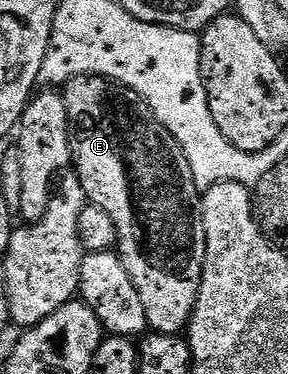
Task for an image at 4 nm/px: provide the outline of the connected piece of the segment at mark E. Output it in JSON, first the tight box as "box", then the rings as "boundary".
{"box":[60,75,206,335],"boundary":[[[78,75],[66,82],[65,86],[61,88],[60,94],[70,122],[70,153],[73,174],[78,176],[80,185],[84,185],[87,200],[93,206],[104,209],[104,213],[108,213],[108,217],[112,217],[112,225],[116,225],[116,233],[118,234],[116,251],[122,260],[124,269],[128,269],[128,277],[132,277],[132,285],[136,285],[136,293],[140,293],[140,302],[144,304],[147,328],[155,335],[182,335],[190,326],[190,318],[200,293],[202,270],[206,260],[206,238],[202,224],[200,189],[192,177],[192,165],[188,165],[188,157],[184,157],[184,149],[175,141],[172,133],[168,133],[164,129],[164,125],[160,125],[160,121],[150,110],[148,104],[131,87],[124,87],[121,83],[106,79],[103,75]]]}

